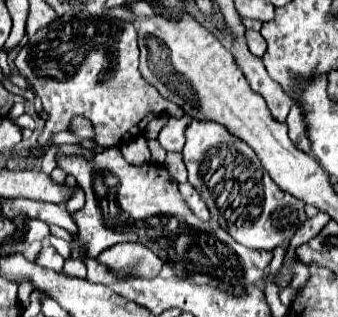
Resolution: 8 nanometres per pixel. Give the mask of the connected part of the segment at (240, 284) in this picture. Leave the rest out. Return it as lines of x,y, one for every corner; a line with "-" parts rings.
119,149
97,153
93,161
83,157
57,157
57,165
77,179
85,191
85,207
73,213
79,225
79,243
85,243
87,255
97,257
121,241
135,241
149,247
177,277
189,279
197,285
221,287
227,293
243,293
247,285
263,281
271,251
253,251
241,247
225,229
211,221
201,221
179,193
178,183
163,165
143,163
131,165
123,159

